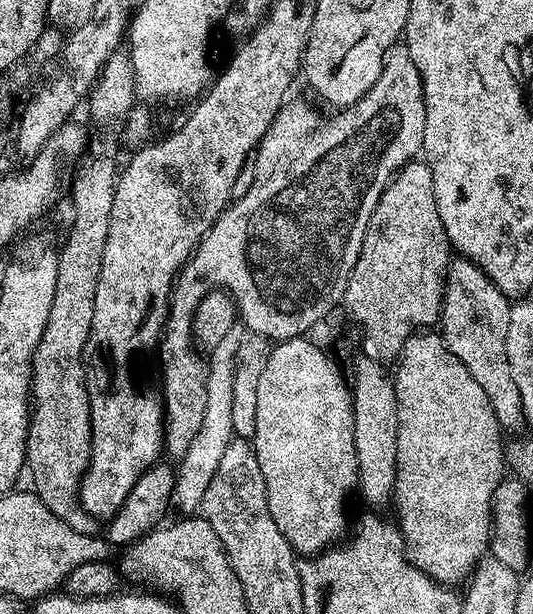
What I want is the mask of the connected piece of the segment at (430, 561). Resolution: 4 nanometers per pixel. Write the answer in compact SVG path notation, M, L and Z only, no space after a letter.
M421 329L415 335L404 342L404 348L400 351L398 362L395 364L394 386L396 389L396 400L398 401L398 465L396 466L396 494L394 496L394 508L396 507L395 518L398 520L400 535L404 538L404 554L410 562L422 569L435 583L445 585L463 584L471 575L476 564L485 558L490 547L490 536L492 534L492 494L498 489L501 479L506 475L506 464L504 461L505 444L500 443L502 428L498 417L494 417L494 409L490 405L490 397L482 393L478 381L470 377L466 365L450 353L450 349L444 343L443 338L435 330Z

